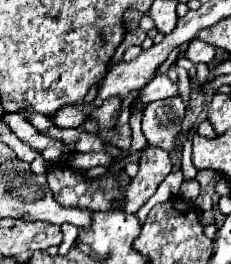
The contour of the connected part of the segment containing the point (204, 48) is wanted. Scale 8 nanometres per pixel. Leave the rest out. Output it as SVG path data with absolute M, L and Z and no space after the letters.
M195 39L195 41L189 41L185 57L191 59L193 63L211 63L215 57L215 47L201 39Z

